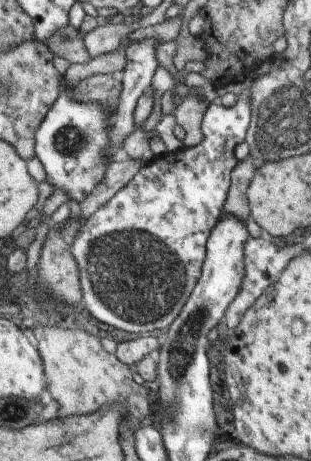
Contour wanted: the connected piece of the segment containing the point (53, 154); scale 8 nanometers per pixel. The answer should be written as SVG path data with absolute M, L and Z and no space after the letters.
M63 91L62 95L56 100L56 104L53 105L52 109L48 112L48 116L45 117L43 124L41 124L40 128L37 129L36 156L39 157L39 160L41 160L41 162L44 164L46 173L48 174L48 183L50 183L55 189L64 190L71 199L79 201L80 204L96 190L96 187L99 187L106 180L108 170L113 164L112 158L108 155L107 151L109 151L110 147L112 146L110 132L114 124L114 118L117 111L118 108L115 110L115 112L113 112L109 105L99 101L76 101L71 95L68 95L67 92Z

